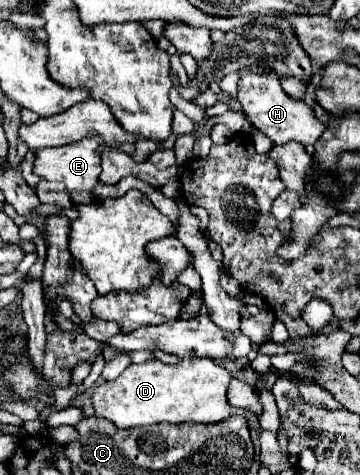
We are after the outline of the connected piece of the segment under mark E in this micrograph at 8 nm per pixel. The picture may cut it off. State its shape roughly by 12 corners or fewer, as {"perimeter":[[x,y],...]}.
{"perimeter":[[102,137],[42,149],[34,173],[72,191],[92,191]]}

